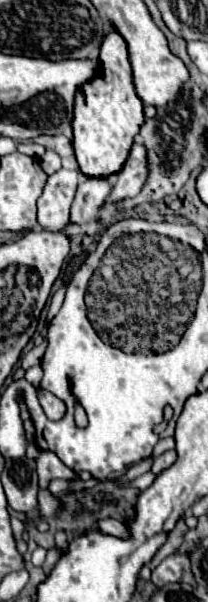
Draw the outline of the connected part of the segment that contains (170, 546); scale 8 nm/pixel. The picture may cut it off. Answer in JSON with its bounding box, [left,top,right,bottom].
[149,517,188,570]

